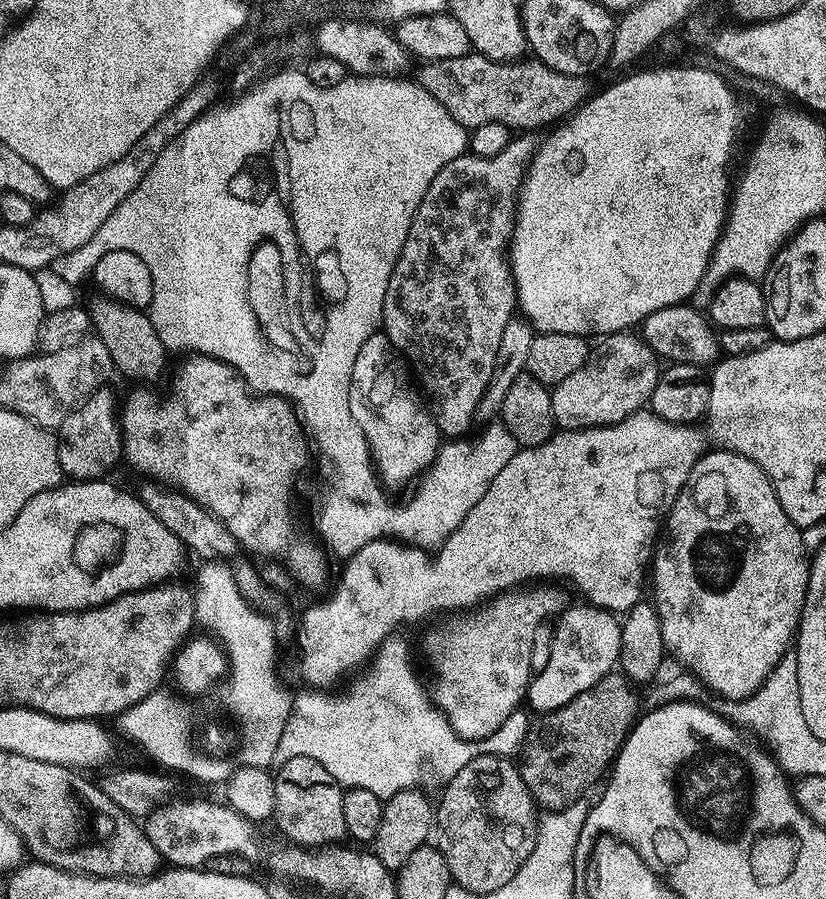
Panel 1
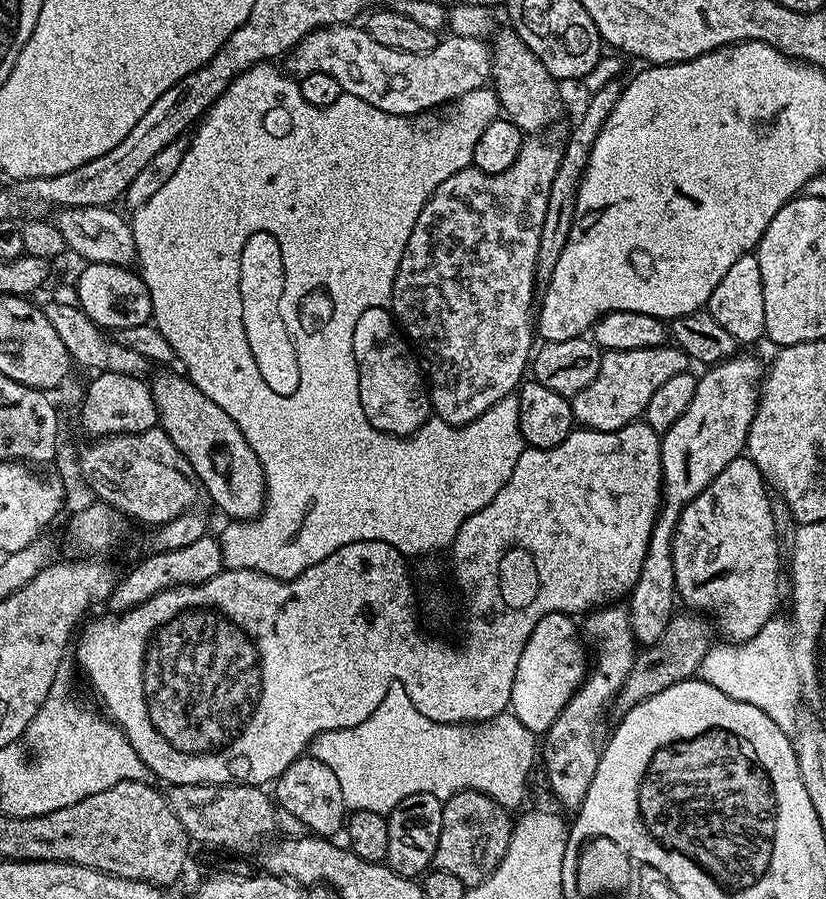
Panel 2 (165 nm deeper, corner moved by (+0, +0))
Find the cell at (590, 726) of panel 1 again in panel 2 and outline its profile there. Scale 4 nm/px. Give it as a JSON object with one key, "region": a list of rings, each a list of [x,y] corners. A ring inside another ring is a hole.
{"region":[[[684,610],[673,615],[670,626],[666,626],[666,634],[656,644],[649,644],[637,655],[634,666],[616,695],[614,708],[617,713],[629,712],[636,704],[641,704],[646,698],[654,694],[662,694],[670,686],[683,680],[691,680],[699,671],[702,658],[706,658],[708,649],[713,643],[714,636],[710,631],[710,624],[703,615],[693,614]]]}

